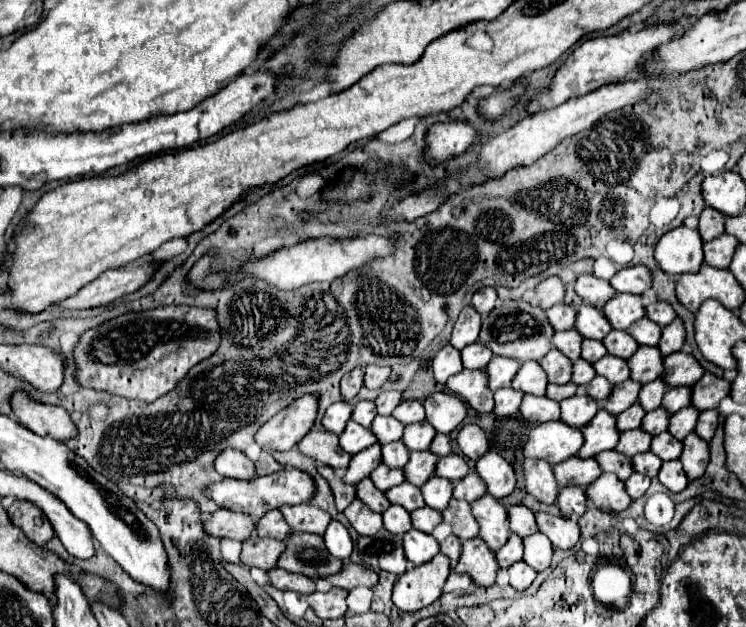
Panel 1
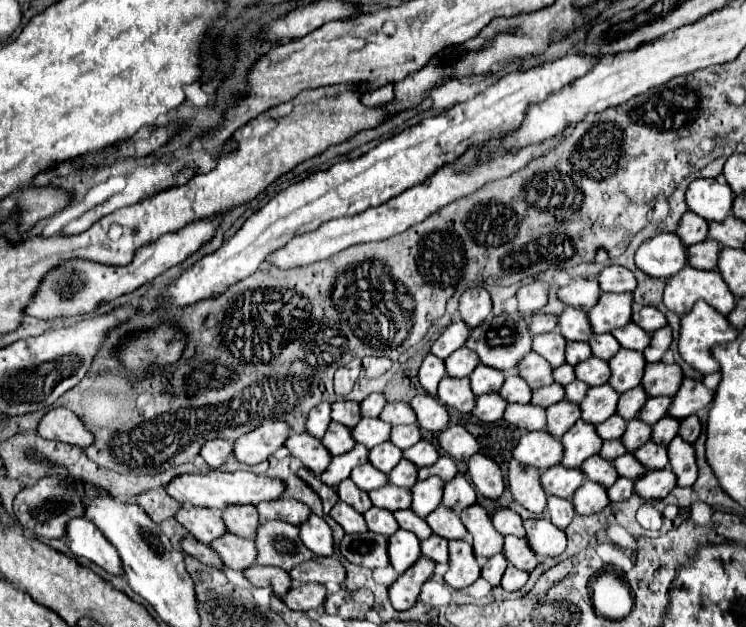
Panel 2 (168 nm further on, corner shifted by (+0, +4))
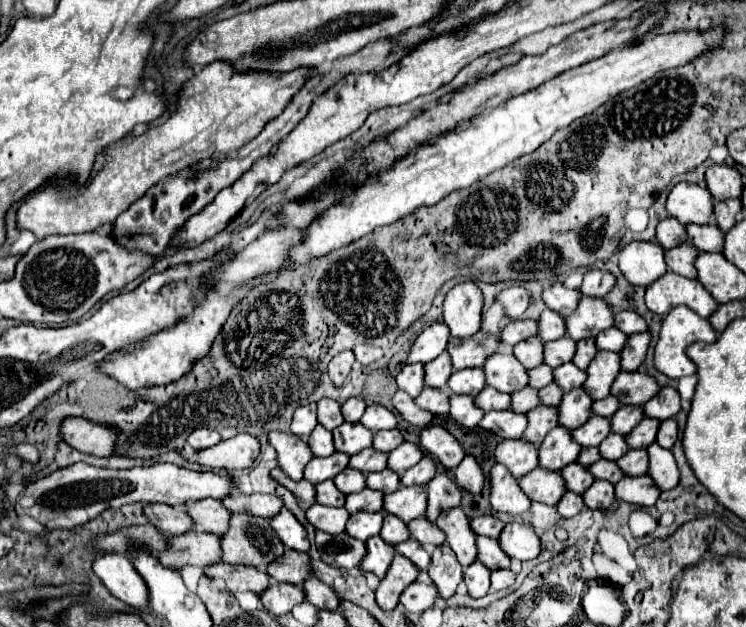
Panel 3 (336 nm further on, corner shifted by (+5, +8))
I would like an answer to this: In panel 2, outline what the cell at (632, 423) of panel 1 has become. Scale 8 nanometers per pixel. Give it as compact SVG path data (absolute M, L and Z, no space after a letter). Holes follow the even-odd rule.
M611 416L609 420L605 420L605 424L597 426L597 436L601 436L601 440L617 440L623 436L627 422L621 416Z

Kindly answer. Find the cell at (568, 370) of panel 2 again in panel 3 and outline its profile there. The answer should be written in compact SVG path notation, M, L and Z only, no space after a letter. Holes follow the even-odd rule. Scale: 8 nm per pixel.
M540 364L540 368L530 370L530 386L540 390L540 388L548 386L550 382L554 382L554 374L552 374L552 368L548 364Z

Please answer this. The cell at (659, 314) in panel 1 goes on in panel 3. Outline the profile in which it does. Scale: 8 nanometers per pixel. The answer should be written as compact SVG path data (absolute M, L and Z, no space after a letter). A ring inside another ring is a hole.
M622 310L622 312L618 312L614 316L614 320L616 320L616 328L620 328L622 332L626 332L628 336L632 336L636 332L648 330L646 320L638 312L634 312L634 310Z

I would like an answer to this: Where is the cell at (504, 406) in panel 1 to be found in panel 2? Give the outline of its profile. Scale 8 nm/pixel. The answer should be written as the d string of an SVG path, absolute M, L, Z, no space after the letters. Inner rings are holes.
M485 394L485 396L477 396L477 406L473 408L471 414L481 422L489 424L489 422L497 422L503 416L505 408L507 402L499 394Z

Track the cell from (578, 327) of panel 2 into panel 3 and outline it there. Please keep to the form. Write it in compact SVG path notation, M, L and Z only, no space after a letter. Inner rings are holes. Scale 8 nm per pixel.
M544 310L540 320L538 320L538 328L540 328L540 338L544 342L548 340L558 340L566 334L566 320L564 316L560 316L558 312L554 310Z

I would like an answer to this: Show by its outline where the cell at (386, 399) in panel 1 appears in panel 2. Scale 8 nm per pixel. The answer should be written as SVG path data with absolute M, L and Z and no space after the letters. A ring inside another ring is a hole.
M375 392L375 394L369 394L363 402L361 402L361 416L363 418L377 418L381 414L385 406L385 398L383 394Z

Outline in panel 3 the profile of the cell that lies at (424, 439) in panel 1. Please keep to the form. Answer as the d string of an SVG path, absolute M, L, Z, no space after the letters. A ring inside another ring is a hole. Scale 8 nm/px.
M398 428L394 430L380 430L374 434L374 448L382 450L382 452L392 452L396 446L400 446L404 442L404 436Z

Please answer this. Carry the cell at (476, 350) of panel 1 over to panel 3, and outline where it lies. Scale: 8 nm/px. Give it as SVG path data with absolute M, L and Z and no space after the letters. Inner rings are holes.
M442 352L438 358L430 360L426 366L426 386L430 388L446 388L446 382L450 378L452 370L452 358L448 356L448 352Z

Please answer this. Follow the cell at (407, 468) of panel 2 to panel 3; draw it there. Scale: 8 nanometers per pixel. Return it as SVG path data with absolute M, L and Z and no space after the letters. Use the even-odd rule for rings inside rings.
M390 468L372 472L366 476L366 486L374 488L374 490L384 490L384 494L388 494L388 492L394 492L396 488L400 488L400 476L396 472L392 472Z

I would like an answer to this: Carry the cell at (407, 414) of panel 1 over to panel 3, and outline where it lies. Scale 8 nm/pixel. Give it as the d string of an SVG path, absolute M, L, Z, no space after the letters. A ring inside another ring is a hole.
M372 404L366 408L362 420L360 420L366 428L370 428L372 432L384 430L384 428L396 428L398 426L398 418L392 410L388 410L382 404Z

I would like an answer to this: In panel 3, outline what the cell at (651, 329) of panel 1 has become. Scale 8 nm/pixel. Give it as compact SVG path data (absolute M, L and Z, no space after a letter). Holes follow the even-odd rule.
M616 326L600 332L596 336L596 346L598 350L610 350L610 352L622 352L628 342L628 334L620 332Z

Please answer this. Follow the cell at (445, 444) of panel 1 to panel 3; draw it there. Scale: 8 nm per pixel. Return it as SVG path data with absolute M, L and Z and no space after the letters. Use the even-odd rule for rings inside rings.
M404 442L400 444L400 448L394 448L388 454L388 468L398 474L404 474L408 468L418 464L422 458L424 458L424 452L420 450L420 446L412 442Z

